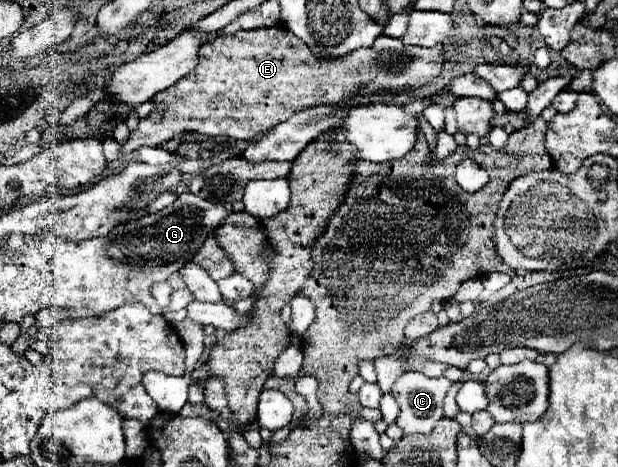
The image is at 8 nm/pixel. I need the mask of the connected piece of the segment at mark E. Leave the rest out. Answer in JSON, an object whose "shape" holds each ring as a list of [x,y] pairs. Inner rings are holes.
{"shape":[[[285,26],[241,30],[235,34],[225,34],[211,44],[201,46],[197,68],[163,90],[153,98],[153,112],[143,118],[135,132],[131,132],[123,154],[133,152],[139,146],[159,146],[161,142],[171,140],[181,132],[199,132],[211,138],[225,136],[227,140],[253,140],[257,134],[271,130],[279,122],[289,120],[293,114],[321,106],[321,104],[339,104],[339,102],[391,102],[399,94],[407,94],[415,88],[427,86],[443,68],[443,48],[421,48],[407,46],[399,38],[377,36],[371,48],[359,48],[345,58],[315,58],[313,52],[301,38],[291,34]]]}

